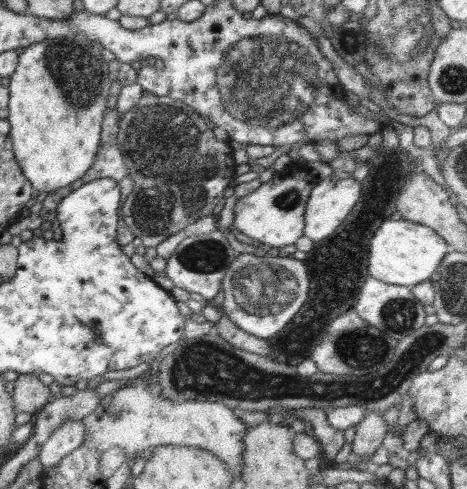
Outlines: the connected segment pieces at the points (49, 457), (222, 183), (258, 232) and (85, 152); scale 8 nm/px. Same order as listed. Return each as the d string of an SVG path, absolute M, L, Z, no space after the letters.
M80 419L68 420L56 428L42 445L38 455L44 471L58 464L64 456L82 445L84 434L86 434L84 423Z
M145 94L136 106L123 114L118 125L120 132L117 132L116 143L134 182L133 192L130 192L126 202L122 204L122 220L130 233L135 238L140 238L143 246L156 249L158 244L183 232L188 226L195 224L196 220L206 216L213 218L213 214L219 215L221 209L226 207L223 195L235 178L237 167L233 157L234 150L228 141L214 137L212 129L194 108L169 96Z
M290 164L286 169L274 173L274 178L269 182L262 183L262 186L258 188L252 194L238 198L238 200L232 205L234 207L234 213L236 215L233 228L240 231L242 234L246 234L254 241L259 241L270 247L276 247L278 249L286 249L295 244L303 235L305 228L305 209L307 201L309 200L312 191L312 178L310 171L306 165L294 165Z
M64 36L64 38L46 38L42 42L36 42L32 46L26 46L21 54L18 54L18 66L16 70L9 76L10 84L9 102L8 102L8 122L10 123L9 137L12 141L12 150L15 154L16 162L20 165L24 177L29 181L31 188L37 190L38 193L50 193L70 187L76 180L85 176L88 168L92 166L96 158L96 152L100 148L101 126L106 112L106 98L112 81L110 81L110 72L108 71L108 63L102 58L101 47L98 45L85 44L83 41L77 40L72 36Z

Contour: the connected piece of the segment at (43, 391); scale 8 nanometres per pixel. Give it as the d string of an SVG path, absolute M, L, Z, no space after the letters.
M19 374L9 386L16 414L17 412L33 414L51 400L52 388L43 384L37 375Z

